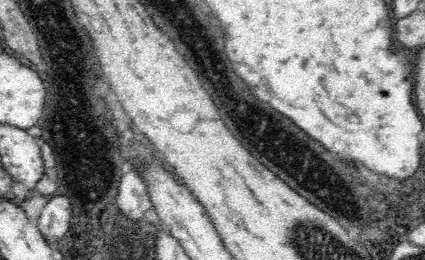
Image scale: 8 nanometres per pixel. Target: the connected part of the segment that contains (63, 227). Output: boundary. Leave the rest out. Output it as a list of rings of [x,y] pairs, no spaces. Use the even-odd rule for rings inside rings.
[[[56,196],[49,200],[38,219],[38,229],[45,239],[58,238],[61,241],[68,233],[73,219],[72,203],[66,196]]]

